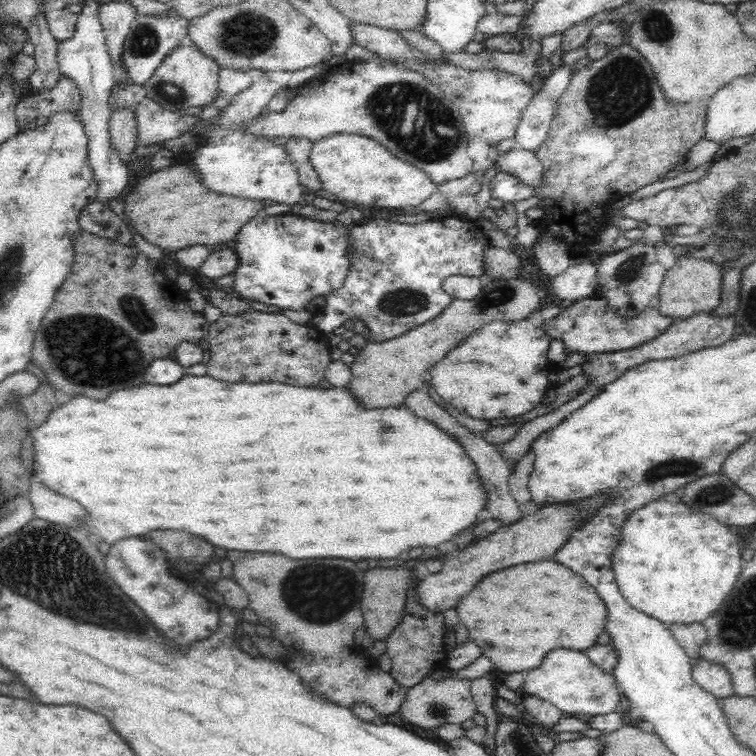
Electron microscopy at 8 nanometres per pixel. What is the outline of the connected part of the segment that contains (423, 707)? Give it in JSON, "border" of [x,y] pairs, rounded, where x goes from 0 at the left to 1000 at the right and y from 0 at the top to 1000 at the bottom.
{"border":[[[566,893],[553,902],[553,906],[538,913],[536,927],[529,934],[530,946],[537,955],[562,964],[577,963],[586,958],[608,959],[630,944],[623,903],[624,899],[619,897],[607,897],[601,893],[587,893],[578,898]]]}

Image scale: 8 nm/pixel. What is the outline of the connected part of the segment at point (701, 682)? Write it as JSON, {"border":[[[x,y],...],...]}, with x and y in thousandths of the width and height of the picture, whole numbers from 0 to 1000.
{"border":[[[926,872],[914,884],[913,892],[929,913],[948,925],[972,919],[964,892],[958,881],[950,881],[948,877]]]}

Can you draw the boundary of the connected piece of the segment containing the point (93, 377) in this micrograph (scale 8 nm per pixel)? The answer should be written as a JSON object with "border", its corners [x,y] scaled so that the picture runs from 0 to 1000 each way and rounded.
{"border":[[[104,304],[97,310],[94,321],[98,329],[98,341],[91,354],[91,362],[87,365],[82,378],[71,385],[70,398],[66,401],[65,409],[58,414],[54,430],[44,447],[44,460],[41,466],[41,478],[58,492],[62,505],[73,515],[90,521],[94,525],[99,521],[119,524],[119,526],[140,526],[148,516],[159,516],[159,513],[172,513],[172,511],[185,511],[190,508],[190,492],[193,487],[206,475],[220,474],[230,464],[241,452],[262,454],[275,444],[279,426],[272,423],[269,414],[254,411],[245,401],[242,388],[235,384],[212,384],[212,357],[206,349],[196,347],[188,336],[180,333],[179,325],[167,325],[165,321],[151,320],[143,315],[132,315],[124,310],[119,310]]]}

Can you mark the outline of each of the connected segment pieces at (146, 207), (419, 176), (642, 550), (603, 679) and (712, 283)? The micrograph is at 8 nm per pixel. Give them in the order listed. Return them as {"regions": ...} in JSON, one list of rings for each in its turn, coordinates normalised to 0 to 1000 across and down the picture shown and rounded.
{"regions":[[[[238,218],[200,228],[183,237],[165,257],[161,280],[172,302],[190,317],[214,331],[241,331],[246,327],[272,325],[302,320],[325,292],[340,287],[356,269],[307,259],[272,257],[249,222]]],[[[442,177],[421,185],[410,196],[409,216],[419,228],[431,254],[444,257],[452,265],[470,267],[475,274],[483,276],[489,276],[497,271],[500,275],[536,276],[541,279],[553,274],[578,251],[578,245],[553,221],[519,206],[519,202],[505,190],[474,177]]],[[[870,660],[839,675],[828,685],[828,693],[823,693],[817,720],[810,735],[813,767],[823,788],[839,807],[882,828],[927,825],[952,804],[981,758],[983,728],[976,708],[942,681],[902,665],[890,669]]],[[[733,860],[725,865],[717,878],[692,892],[690,913],[701,921],[717,923],[731,931],[745,943],[755,946],[778,944],[788,947],[816,942],[820,914],[812,897],[795,882],[788,881],[770,862],[759,860]]],[[[906,337],[896,341],[893,351],[880,360],[868,409],[876,417],[889,421],[892,426],[913,421],[918,415],[940,414],[951,401],[955,362],[954,344],[937,345],[917,339],[907,341]]]]}

